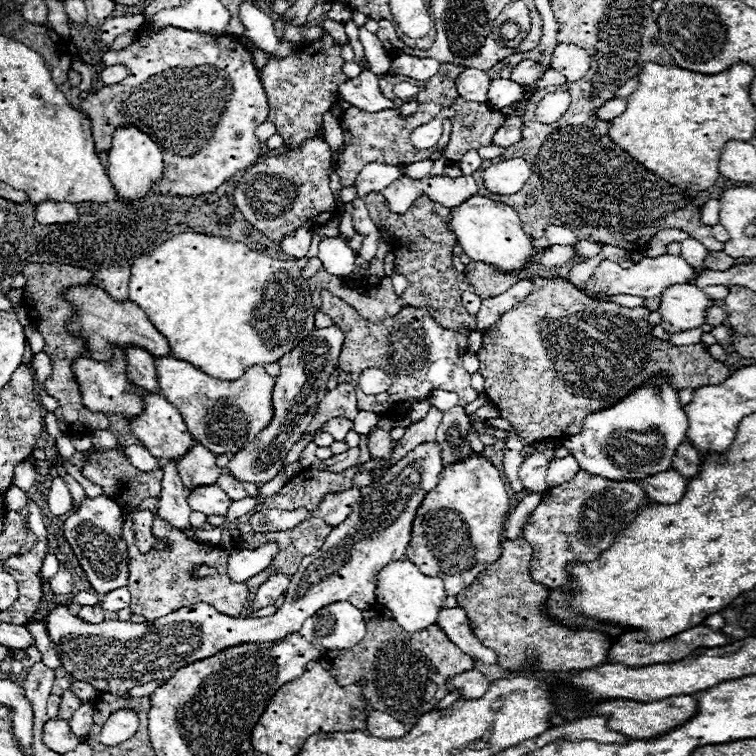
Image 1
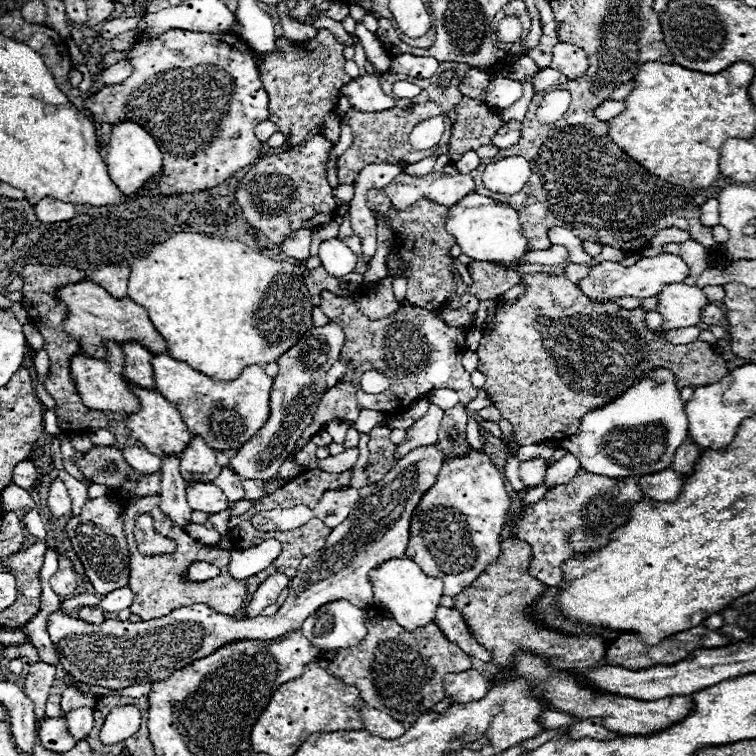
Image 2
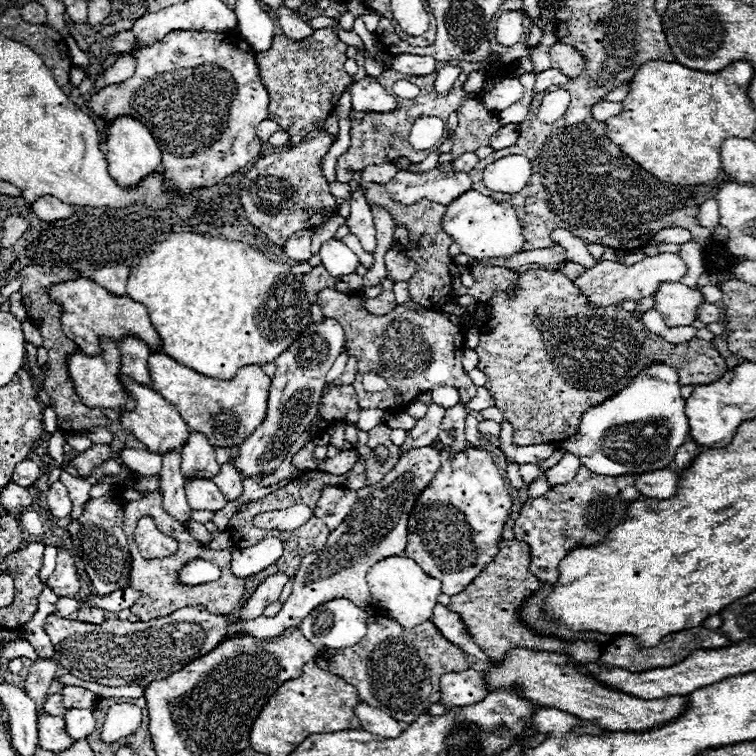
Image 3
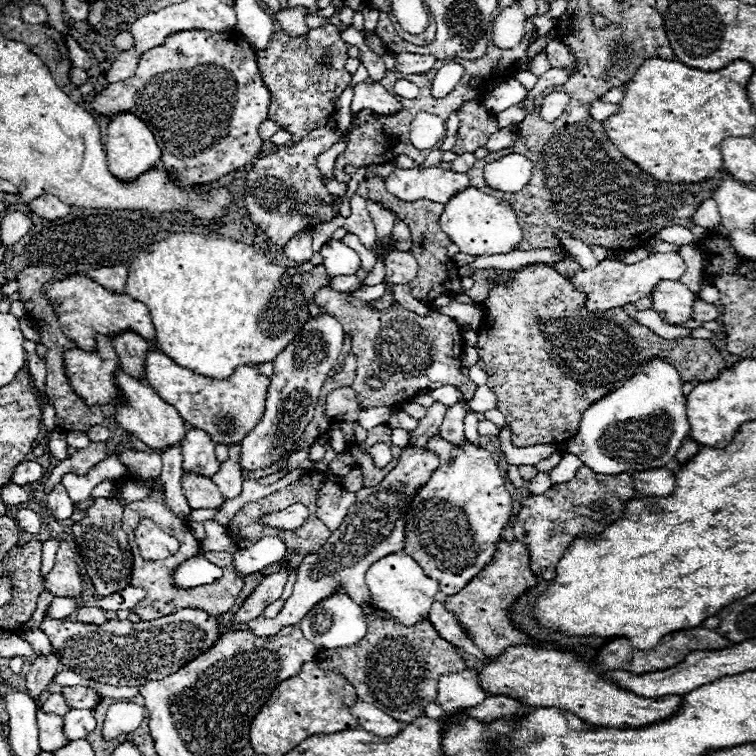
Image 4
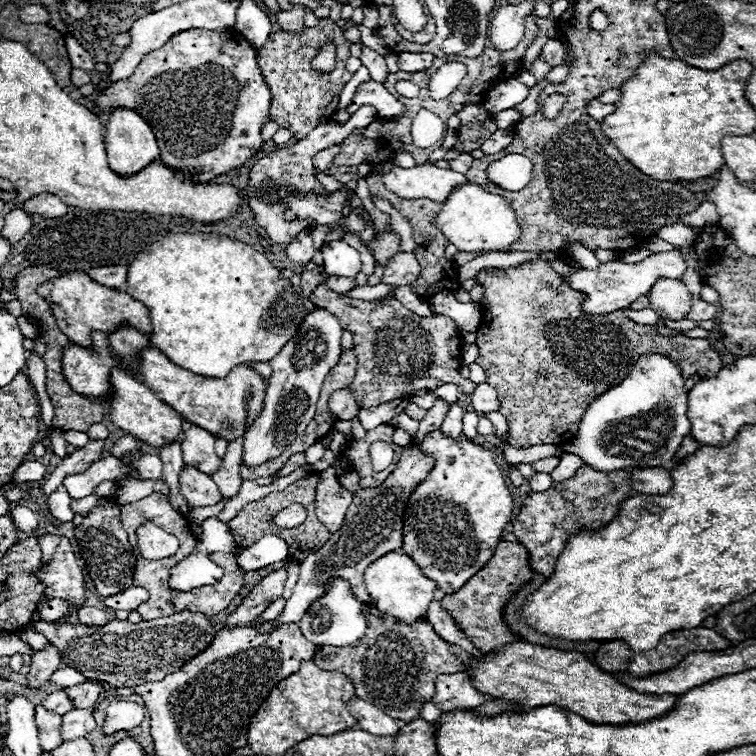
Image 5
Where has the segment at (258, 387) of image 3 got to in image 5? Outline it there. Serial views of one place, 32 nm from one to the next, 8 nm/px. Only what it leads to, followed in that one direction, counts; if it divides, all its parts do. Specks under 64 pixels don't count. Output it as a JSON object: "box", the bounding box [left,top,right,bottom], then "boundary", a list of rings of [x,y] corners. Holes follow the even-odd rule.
{"box":[132,348,268,442],"boundary":[[[144,348],[138,358],[140,370],[132,374],[136,380],[146,384],[160,400],[166,400],[166,404],[170,404],[184,420],[206,428],[214,436],[224,436],[228,442],[238,438],[262,410],[268,380],[252,368],[238,366],[226,378],[206,378],[172,364],[156,348]]]}

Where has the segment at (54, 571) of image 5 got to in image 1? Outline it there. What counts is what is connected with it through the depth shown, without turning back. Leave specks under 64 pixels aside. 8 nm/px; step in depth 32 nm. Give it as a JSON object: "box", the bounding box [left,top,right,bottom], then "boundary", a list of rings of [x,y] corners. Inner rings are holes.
{"box":[50,564,74,594],"boundary":[[[60,564],[58,572],[50,578],[50,586],[54,594],[70,594],[74,588],[74,578],[70,574],[70,568],[66,564]]]}

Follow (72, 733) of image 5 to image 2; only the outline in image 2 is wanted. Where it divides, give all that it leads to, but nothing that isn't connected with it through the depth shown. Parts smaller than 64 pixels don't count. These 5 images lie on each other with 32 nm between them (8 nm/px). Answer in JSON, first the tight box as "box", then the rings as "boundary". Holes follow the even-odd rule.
{"box":[66,708,94,740],"boundary":[[[78,708],[78,710],[70,712],[70,716],[66,716],[66,724],[70,728],[70,734],[76,740],[84,740],[94,728],[92,708]]]}

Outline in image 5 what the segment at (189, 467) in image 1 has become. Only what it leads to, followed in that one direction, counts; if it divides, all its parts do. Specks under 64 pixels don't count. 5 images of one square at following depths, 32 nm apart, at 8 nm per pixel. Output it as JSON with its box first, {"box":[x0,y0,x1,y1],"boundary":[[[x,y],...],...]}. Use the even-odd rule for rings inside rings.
{"box":[182,424,220,474],"boundary":[[[186,424],[182,452],[184,464],[194,464],[206,474],[214,474],[220,468],[220,458],[214,452],[214,436],[196,424]]]}

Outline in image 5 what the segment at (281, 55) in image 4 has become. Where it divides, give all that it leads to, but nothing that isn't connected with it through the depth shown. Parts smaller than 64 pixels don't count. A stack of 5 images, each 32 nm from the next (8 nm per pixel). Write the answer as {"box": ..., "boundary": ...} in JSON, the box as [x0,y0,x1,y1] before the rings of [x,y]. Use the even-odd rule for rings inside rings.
{"box":[256,18,352,140],"boundary":[[[322,18],[316,28],[304,28],[302,32],[296,32],[296,34],[284,32],[284,30],[270,34],[266,44],[256,50],[262,74],[272,92],[270,120],[276,122],[280,128],[290,130],[296,140],[302,140],[318,124],[330,120],[338,108],[338,94],[352,76],[350,72],[346,72],[346,60],[350,58],[350,46],[352,42],[344,38],[344,28],[336,26],[336,22],[332,22],[330,18]],[[326,36],[332,36],[338,46],[336,70],[330,74],[316,74],[310,68],[312,50],[316,50],[326,40]]]}

